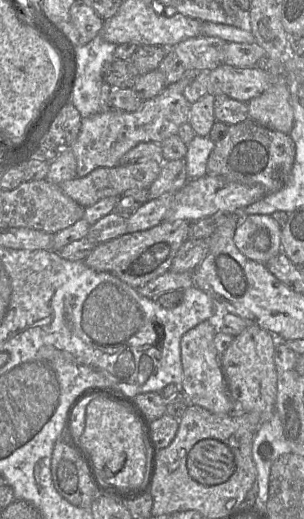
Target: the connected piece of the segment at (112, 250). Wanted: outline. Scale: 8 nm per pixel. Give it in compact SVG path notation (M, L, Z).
M163 221L148 230L126 233L98 244L84 263L95 271L113 274L133 288L141 288L170 270L179 248L188 239L189 226L187 221Z

